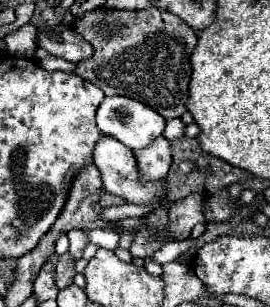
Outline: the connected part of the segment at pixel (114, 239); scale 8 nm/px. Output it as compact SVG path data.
M95 228L95 230L81 230L89 238L91 244L97 244L107 250L115 250L119 246L119 234L109 228Z

